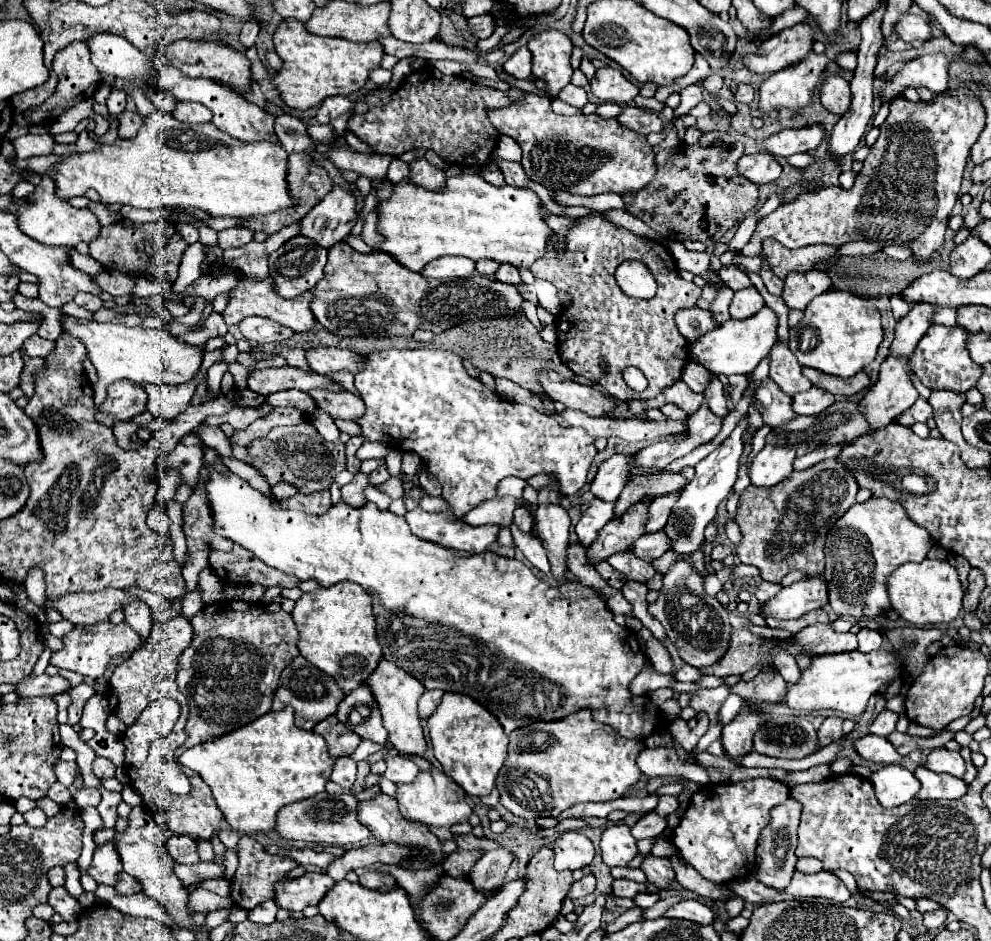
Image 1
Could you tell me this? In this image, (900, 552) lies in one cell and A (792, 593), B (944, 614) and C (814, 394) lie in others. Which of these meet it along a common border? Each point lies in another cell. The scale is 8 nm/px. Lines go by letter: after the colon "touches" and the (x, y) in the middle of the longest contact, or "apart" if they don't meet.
A: touches (827, 588)
B: touches (892, 572)
C: apart

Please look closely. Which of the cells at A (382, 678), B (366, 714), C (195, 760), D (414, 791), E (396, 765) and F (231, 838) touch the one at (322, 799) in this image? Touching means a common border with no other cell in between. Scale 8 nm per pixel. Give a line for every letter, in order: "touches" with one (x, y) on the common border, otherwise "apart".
A: apart
B: apart
C: touches (291, 804)
D: apart
E: apart
F: apart

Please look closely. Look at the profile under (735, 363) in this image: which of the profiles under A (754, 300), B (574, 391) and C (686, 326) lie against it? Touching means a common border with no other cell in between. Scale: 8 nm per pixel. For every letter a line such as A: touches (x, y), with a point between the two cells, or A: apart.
A: touches (749, 315)
B: apart
C: touches (702, 334)

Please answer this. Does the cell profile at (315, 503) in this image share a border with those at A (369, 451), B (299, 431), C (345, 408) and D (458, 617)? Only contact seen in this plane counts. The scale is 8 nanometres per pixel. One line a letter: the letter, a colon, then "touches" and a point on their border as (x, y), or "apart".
A: apart
B: touches (312, 492)
C: apart
D: touches (304, 511)

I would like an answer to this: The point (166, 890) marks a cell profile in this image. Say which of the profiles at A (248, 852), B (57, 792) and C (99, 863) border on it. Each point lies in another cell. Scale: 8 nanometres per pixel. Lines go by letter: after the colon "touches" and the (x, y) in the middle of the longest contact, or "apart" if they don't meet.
A: apart
B: apart
C: touches (118, 855)

